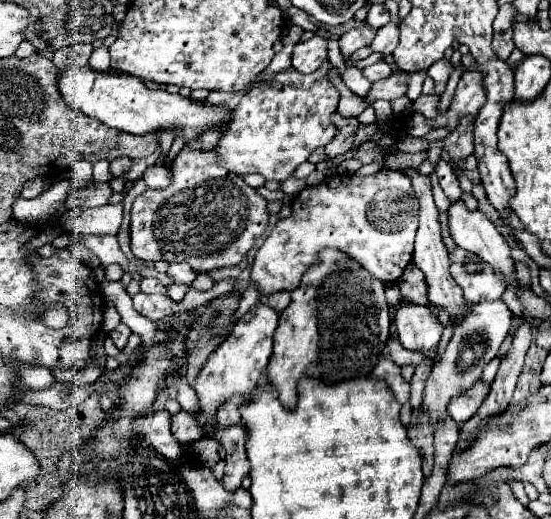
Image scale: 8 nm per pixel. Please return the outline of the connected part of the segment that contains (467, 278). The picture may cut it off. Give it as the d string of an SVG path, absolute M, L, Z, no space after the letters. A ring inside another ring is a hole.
M462 248L450 252L450 272L456 284L464 290L468 304L476 304L482 298L498 300L506 290L506 282L494 274L490 264Z

